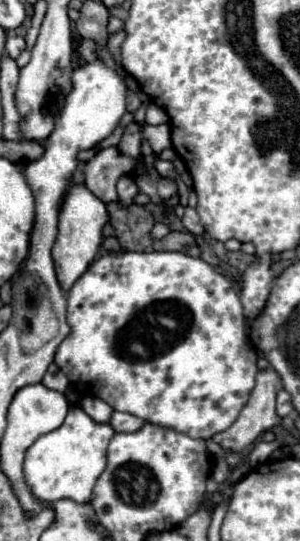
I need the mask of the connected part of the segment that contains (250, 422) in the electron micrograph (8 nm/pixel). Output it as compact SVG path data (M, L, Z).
M269 369L267 371L259 371L257 379L255 379L255 387L253 387L253 391L249 395L249 401L241 409L237 421L229 429L213 435L213 441L219 443L229 453L241 453L241 451L249 449L259 439L259 435L263 435L263 431L269 431L271 427L279 425L281 417L275 413L275 395L277 395L277 389L279 389L279 375L275 371L269 371Z

